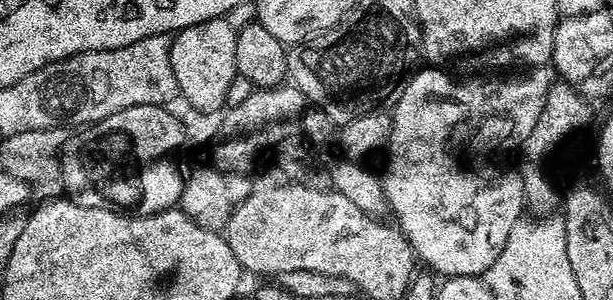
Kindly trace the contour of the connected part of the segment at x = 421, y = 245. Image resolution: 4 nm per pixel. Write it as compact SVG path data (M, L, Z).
M426 66L414 73L408 82L404 94L392 108L390 121L390 138L384 149L386 165L380 171L382 192L386 196L389 211L394 212L397 227L406 241L414 248L415 257L427 264L431 273L439 277L447 276L477 276L481 277L500 258L500 250L504 250L504 242L508 242L508 234L512 234L512 226L516 226L524 213L524 197L522 195L522 177L517 171L506 172L505 156L509 152L518 152L523 142L532 134L532 126L536 126L536 118L540 118L540 110L544 110L544 98L548 98L548 90L552 83L552 76L546 70L530 70L527 76L518 76L515 80L466 80L461 84L438 66Z

